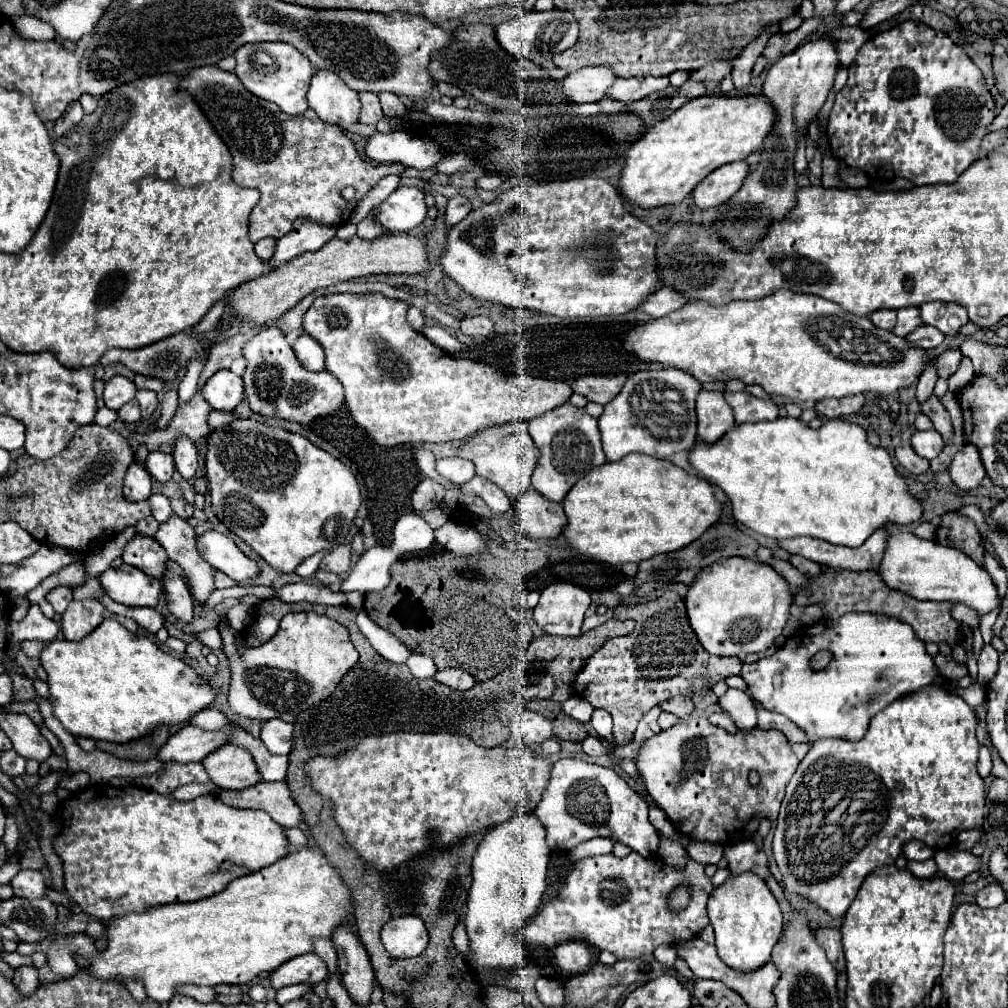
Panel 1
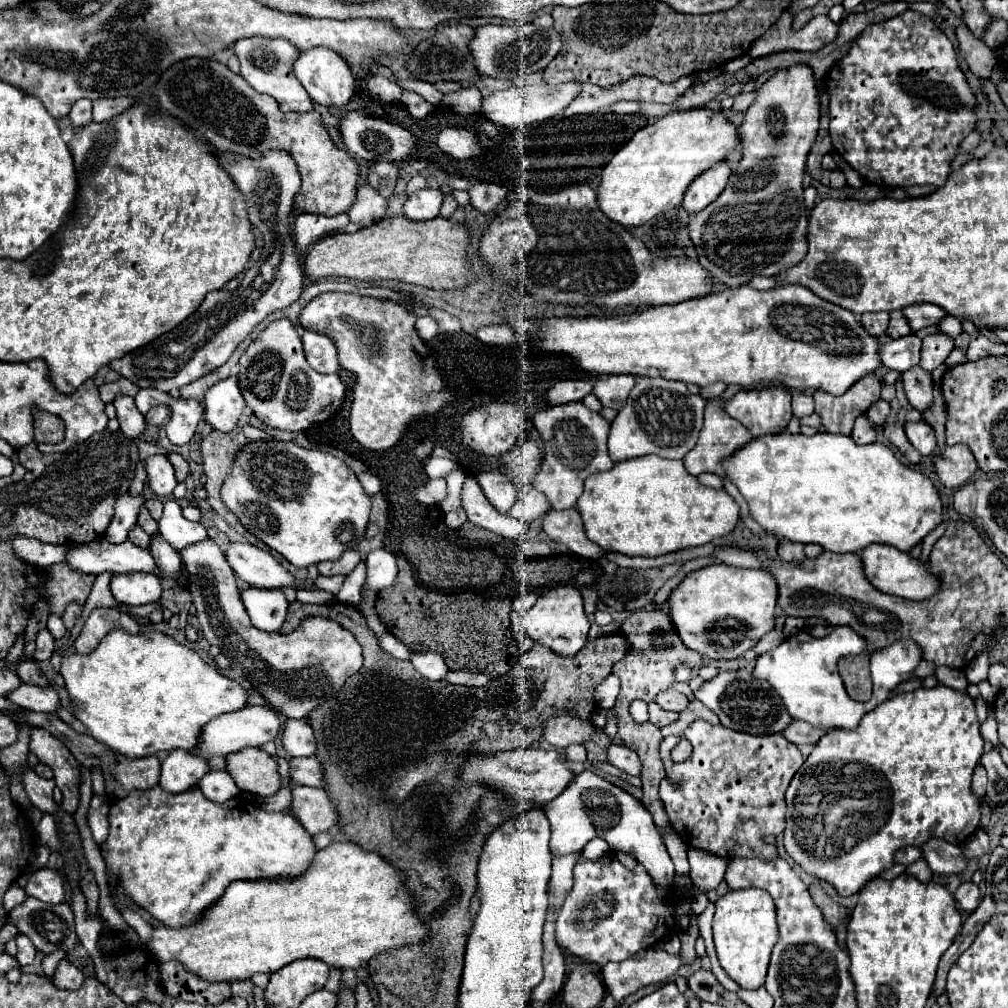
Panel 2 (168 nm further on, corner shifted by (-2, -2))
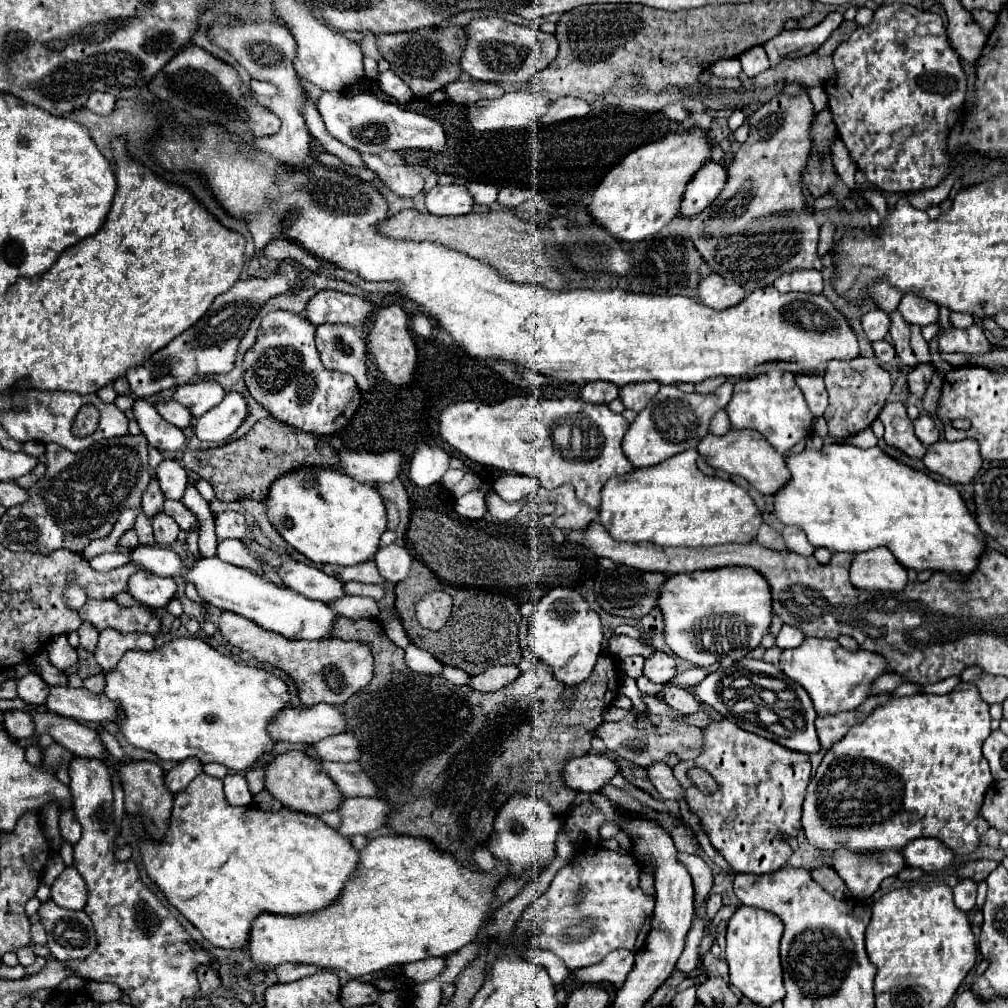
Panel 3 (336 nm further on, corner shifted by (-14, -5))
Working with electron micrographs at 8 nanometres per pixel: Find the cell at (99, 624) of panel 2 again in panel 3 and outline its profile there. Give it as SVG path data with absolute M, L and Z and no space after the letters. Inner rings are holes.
M106 628L100 632L100 640L98 640L94 658L102 666L104 672L110 672L118 666L118 660L128 650L154 650L154 638L142 632L122 634L122 632Z

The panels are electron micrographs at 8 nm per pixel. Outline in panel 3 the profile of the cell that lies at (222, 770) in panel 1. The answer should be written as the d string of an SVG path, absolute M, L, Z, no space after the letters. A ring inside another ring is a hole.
M284 752L278 754L266 768L266 790L280 800L286 808L290 810L298 810L304 812L308 816L320 816L324 812L334 812L338 810L338 804L342 804L344 796L338 790L338 786L330 780L330 776L326 776L326 772L322 772L322 764L314 758L310 758L304 752Z

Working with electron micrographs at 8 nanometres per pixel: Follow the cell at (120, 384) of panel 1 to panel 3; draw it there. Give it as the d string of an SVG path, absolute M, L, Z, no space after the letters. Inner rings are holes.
M136 400L134 404L136 422L140 424L140 430L148 438L148 444L158 450L180 450L186 442L186 436L180 428L166 422L150 402Z

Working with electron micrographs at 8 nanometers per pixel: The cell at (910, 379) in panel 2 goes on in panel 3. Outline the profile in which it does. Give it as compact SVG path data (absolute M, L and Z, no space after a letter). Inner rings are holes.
M918 364L918 366L912 368L912 370L908 372L908 376L906 376L908 390L910 390L914 396L922 398L932 376L934 376L934 368L932 368L930 364Z

